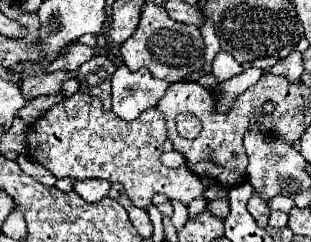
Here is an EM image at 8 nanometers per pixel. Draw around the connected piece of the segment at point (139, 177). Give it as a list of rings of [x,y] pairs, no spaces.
[[[75,93],[29,125],[27,151],[33,161],[41,163],[57,179],[95,177],[123,183],[129,199],[141,209],[149,207],[155,193],[163,193],[171,201],[177,199],[185,205],[197,197],[205,199],[207,187],[189,169],[169,169],[159,163],[159,155],[163,153],[161,143],[167,139],[165,123],[165,115],[157,107],[147,109],[133,121],[125,121],[113,111],[105,111],[97,97]]]

